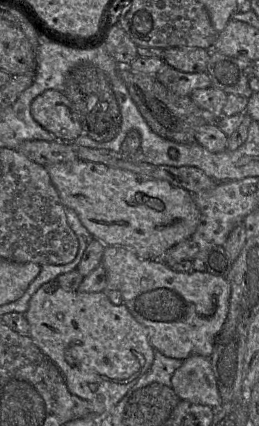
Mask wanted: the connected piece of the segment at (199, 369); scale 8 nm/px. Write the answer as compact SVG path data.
M191 355L185 359L172 375L171 386L180 400L207 405L212 409L222 405L208 357Z

